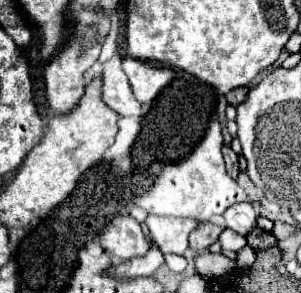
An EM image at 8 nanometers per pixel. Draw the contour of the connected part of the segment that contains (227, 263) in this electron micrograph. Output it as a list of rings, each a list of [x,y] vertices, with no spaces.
[[[208,251],[198,253],[198,257],[194,259],[194,265],[202,277],[218,277],[218,275],[230,271],[232,267],[236,267],[234,259],[228,259],[224,255],[214,255]]]

